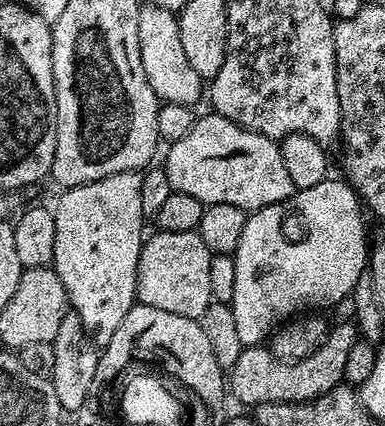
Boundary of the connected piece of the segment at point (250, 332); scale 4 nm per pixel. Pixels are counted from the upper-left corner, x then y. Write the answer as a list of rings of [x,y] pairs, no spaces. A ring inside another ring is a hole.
[[[328,176],[313,188],[295,190],[288,200],[268,204],[247,217],[240,244],[232,255],[236,272],[232,305],[243,347],[265,343],[277,327],[309,311],[309,306],[334,306],[353,295],[356,284],[368,270],[366,222],[362,214],[364,207],[353,186]]]

